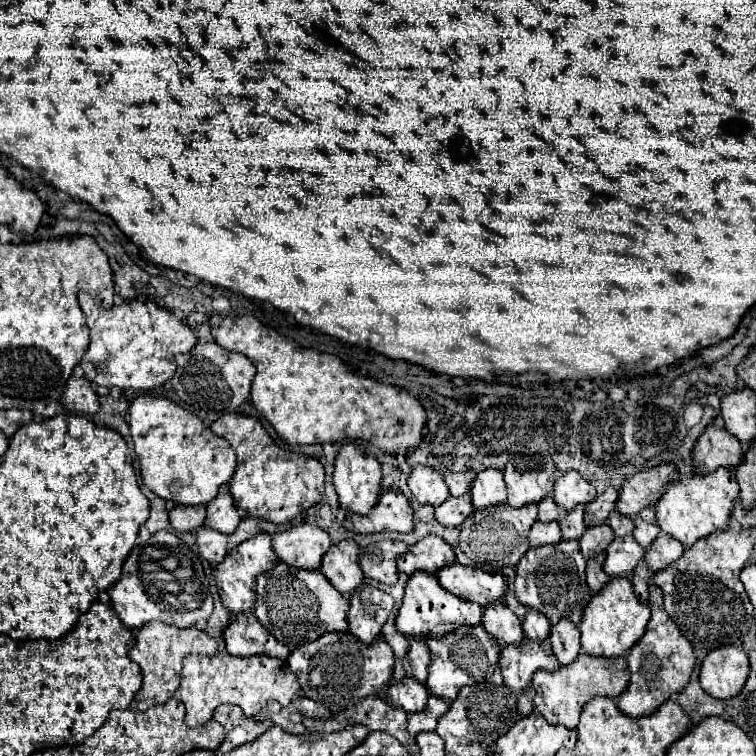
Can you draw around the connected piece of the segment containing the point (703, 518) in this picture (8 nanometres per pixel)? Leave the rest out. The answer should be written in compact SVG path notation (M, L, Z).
M714 470L714 474L692 476L688 482L676 482L656 504L656 520L664 534L676 538L684 546L710 536L718 530L728 530L728 522L738 500L738 482L730 470Z

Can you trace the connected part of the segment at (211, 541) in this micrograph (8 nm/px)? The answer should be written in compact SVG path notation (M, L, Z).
M202 526L196 530L196 546L198 546L198 552L202 558L206 558L212 566L220 564L224 558L226 558L226 536L224 534L218 534L216 530L210 530L208 526Z

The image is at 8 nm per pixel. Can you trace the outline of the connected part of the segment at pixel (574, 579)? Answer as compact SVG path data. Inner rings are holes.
M562 540L558 546L530 548L516 566L514 594L526 608L542 612L550 624L558 624L562 618L578 624L592 598L590 588L586 586L586 558L580 552L578 542Z

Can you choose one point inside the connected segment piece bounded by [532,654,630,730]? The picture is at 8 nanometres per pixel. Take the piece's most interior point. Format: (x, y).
(560, 696)

